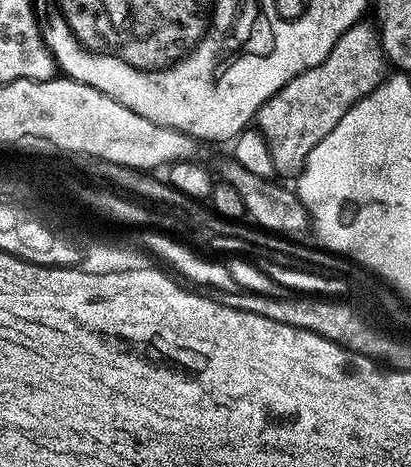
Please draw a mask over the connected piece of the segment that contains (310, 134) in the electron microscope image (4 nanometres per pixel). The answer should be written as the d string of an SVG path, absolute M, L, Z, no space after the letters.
M360 22L337 38L333 50L329 50L320 64L297 74L297 78L281 86L273 98L263 103L259 108L258 123L279 124L277 172L280 177L298 177L309 158L309 150L313 150L313 146L345 118L356 102L368 96L384 80L383 64L385 57L379 34L372 25L370 28L367 22Z

